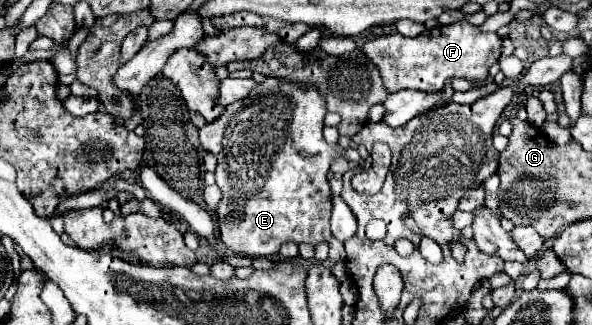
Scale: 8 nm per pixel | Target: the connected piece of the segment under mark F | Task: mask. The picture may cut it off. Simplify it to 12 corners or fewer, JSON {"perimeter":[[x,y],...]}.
{"perimeter":[[466,21],[364,51],[388,93],[436,93],[452,77],[482,85],[502,53]]}

